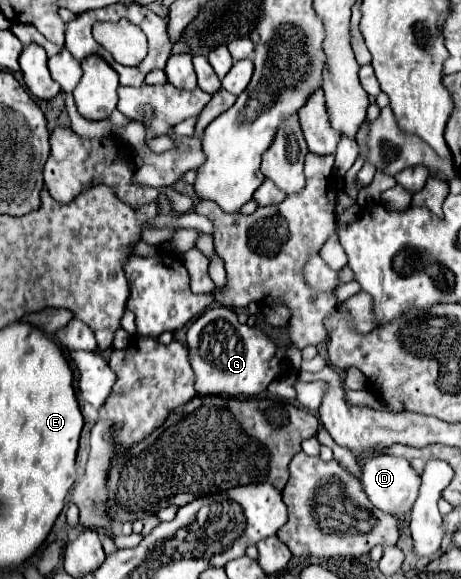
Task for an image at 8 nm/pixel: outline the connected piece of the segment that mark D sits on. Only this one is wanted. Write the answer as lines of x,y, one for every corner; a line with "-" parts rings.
378,455
374,459
368,459
362,465
362,471
358,475
358,481
364,487
364,493
368,495
370,503
378,507
384,513
396,515
396,517
408,517
420,489
420,475
410,467
410,463
402,457
388,457
388,455

